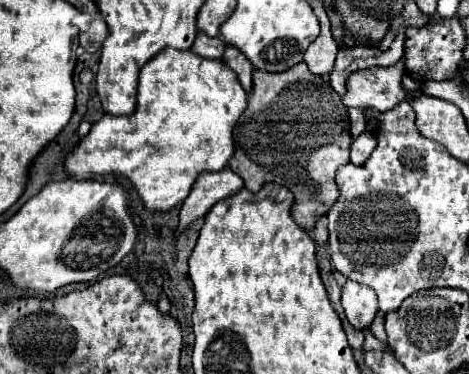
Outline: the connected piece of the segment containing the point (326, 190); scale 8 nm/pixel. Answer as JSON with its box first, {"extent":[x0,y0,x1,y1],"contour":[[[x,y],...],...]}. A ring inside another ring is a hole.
{"extent":[228,62,350,230],"contour":[[[300,62],[280,74],[270,74],[264,70],[254,72],[254,94],[248,98],[248,108],[234,128],[236,150],[228,166],[244,180],[244,186],[252,192],[256,192],[266,182],[276,182],[292,190],[296,198],[292,216],[300,228],[312,230],[318,218],[328,214],[328,210],[340,196],[334,176],[338,166],[350,162],[350,144],[350,118],[340,94],[330,86],[330,82],[326,82],[322,76],[312,74],[308,66]]]}

